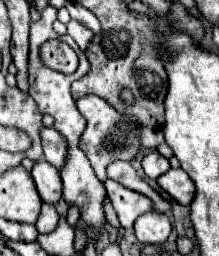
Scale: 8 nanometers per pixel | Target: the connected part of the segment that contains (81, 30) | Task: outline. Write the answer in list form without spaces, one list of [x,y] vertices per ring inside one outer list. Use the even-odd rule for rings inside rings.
[[[71,20],[71,22],[67,24],[67,34],[79,44],[81,50],[85,50],[87,44],[91,42],[91,32],[89,32],[83,24],[79,24],[77,20]]]

